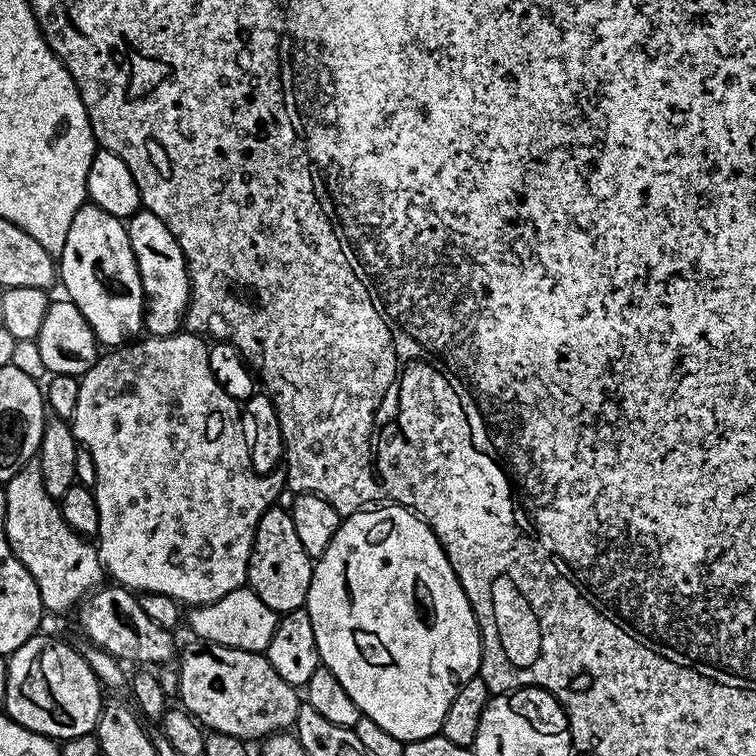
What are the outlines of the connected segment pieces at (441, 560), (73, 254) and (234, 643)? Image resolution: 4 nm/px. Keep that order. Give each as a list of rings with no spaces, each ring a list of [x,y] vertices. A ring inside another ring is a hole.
[[[388,502],[383,506],[368,506],[341,519],[334,538],[330,538],[330,546],[315,557],[306,610],[310,614],[310,626],[314,626],[314,642],[318,646],[321,665],[342,682],[346,694],[354,698],[363,715],[378,722],[382,730],[394,734],[399,740],[407,742],[437,735],[440,723],[446,718],[446,710],[450,710],[450,702],[454,702],[454,694],[458,694],[460,687],[480,671],[480,628],[476,625],[474,610],[431,528],[415,512],[398,504]]]
[[[85,203],[84,207],[78,210],[78,214],[74,214],[74,222],[70,222],[66,246],[58,257],[58,280],[61,285],[64,283],[64,288],[68,291],[65,292],[67,299],[71,300],[74,306],[78,306],[101,345],[123,346],[141,335],[146,301],[125,221],[106,214],[106,210],[94,203]]]
[[[245,586],[243,588],[235,588],[230,594],[226,594],[222,598],[218,598],[209,604],[201,604],[193,607],[192,612],[187,613],[186,624],[192,627],[192,632],[201,641],[210,644],[221,644],[227,648],[237,648],[238,650],[246,650],[247,652],[267,653],[270,638],[274,638],[274,630],[276,629],[276,621],[278,613],[270,610],[270,606],[266,606],[266,602],[262,602],[262,598],[258,598],[258,594],[254,594],[252,589]]]

